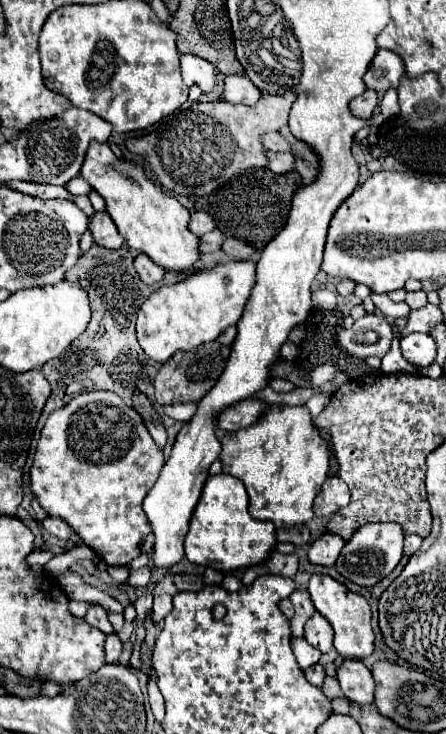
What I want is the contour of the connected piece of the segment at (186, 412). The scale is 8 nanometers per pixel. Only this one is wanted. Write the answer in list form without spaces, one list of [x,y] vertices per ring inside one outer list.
[[[185,402],[185,404],[171,404],[171,406],[163,406],[163,412],[173,418],[173,420],[179,420],[179,422],[189,422],[193,418],[197,410],[197,404],[193,402]]]

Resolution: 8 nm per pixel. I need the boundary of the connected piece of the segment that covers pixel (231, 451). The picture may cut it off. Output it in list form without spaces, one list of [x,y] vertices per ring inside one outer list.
[[[273,406],[253,426],[229,432],[221,438],[223,472],[239,478],[249,497],[249,514],[255,520],[269,520],[275,528],[301,526],[313,518],[313,498],[323,486],[329,470],[329,450],[321,434],[313,428],[311,414],[305,406]]]

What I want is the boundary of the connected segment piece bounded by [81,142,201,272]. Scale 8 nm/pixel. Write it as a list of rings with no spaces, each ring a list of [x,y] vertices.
[[[91,142],[81,168],[81,176],[93,186],[95,192],[105,198],[107,214],[113,218],[117,230],[133,250],[147,254],[153,262],[169,272],[191,270],[193,264],[201,260],[201,238],[189,230],[187,208],[183,208],[177,198],[159,190],[145,176],[145,170],[140,165],[131,164],[127,160],[119,162],[107,144]]]

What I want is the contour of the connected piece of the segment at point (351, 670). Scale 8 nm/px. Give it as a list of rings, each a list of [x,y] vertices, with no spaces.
[[[343,660],[337,670],[337,680],[343,694],[355,704],[371,704],[375,694],[375,682],[371,670],[361,660]]]

